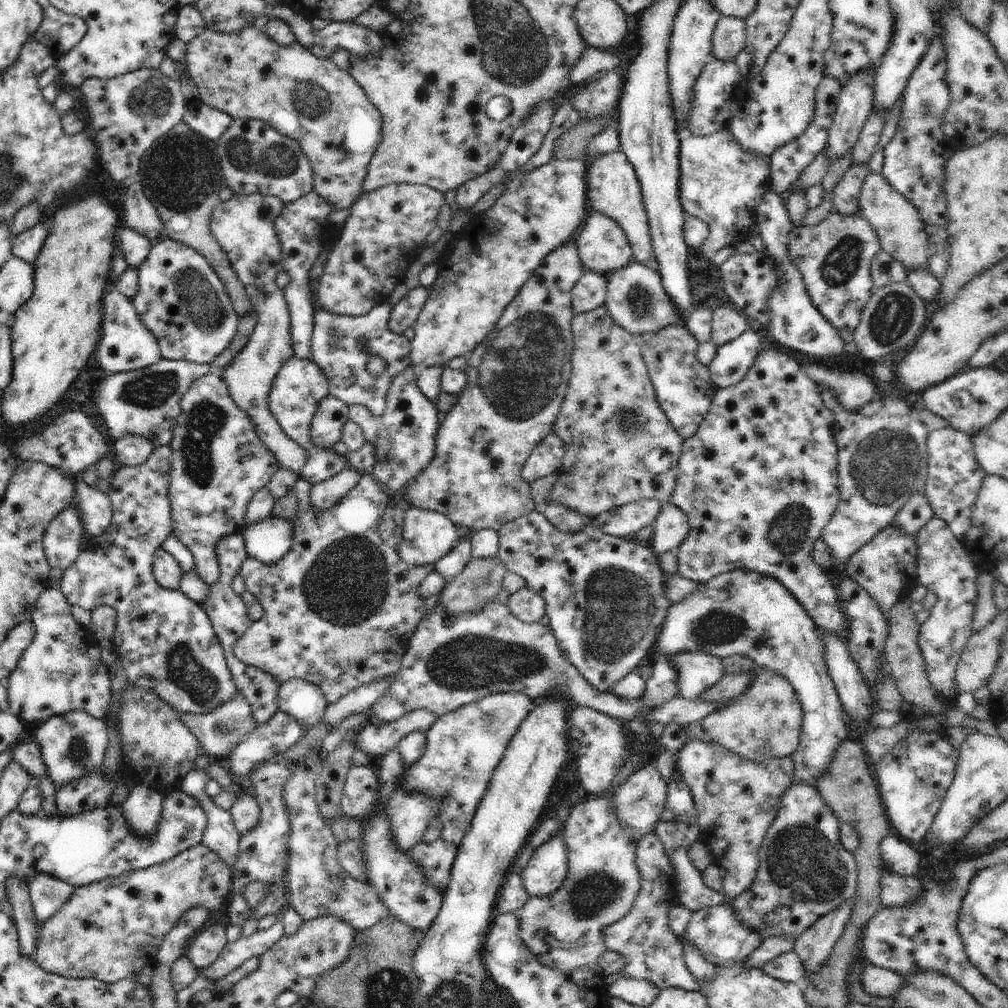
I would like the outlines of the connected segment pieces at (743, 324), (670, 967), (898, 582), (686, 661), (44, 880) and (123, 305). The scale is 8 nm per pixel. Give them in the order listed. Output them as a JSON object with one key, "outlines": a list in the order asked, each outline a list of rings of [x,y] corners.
{"outlines":[[[[716,308],[711,316],[711,341],[719,347],[732,342],[748,330],[747,315],[736,308]]],[[[655,832],[642,838],[636,850],[636,866],[640,870],[640,890],[634,900],[634,906],[624,918],[610,925],[603,939],[607,950],[618,952],[624,958],[624,968],[618,974],[607,979],[610,986],[622,978],[646,979],[660,990],[681,988],[698,991],[699,984],[688,970],[684,960],[684,948],[678,935],[670,930],[670,910],[680,903],[678,900],[678,876],[670,866],[670,856],[665,853],[664,844]]],[[[888,525],[850,558],[846,565],[846,576],[860,584],[866,594],[872,596],[880,612],[887,613],[896,602],[907,598],[918,586],[916,562],[918,562],[916,537],[904,534],[900,528]]],[[[680,652],[667,657],[678,672],[678,692],[686,700],[700,698],[722,676],[722,659],[704,652]]],[[[46,872],[28,877],[29,896],[36,920],[43,925],[72,896],[75,886]]],[[[110,292],[104,298],[101,337],[96,345],[96,358],[104,370],[112,374],[125,373],[148,368],[162,359],[161,350],[156,338],[142,324],[140,315],[136,312],[133,300],[128,300],[124,294]]]]}

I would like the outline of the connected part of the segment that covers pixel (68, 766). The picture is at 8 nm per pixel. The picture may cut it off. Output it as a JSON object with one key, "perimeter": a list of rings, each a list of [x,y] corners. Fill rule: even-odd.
{"perimeter":[[[78,711],[54,716],[36,730],[34,740],[40,746],[42,760],[46,763],[47,773],[55,790],[102,766],[109,742],[106,727],[105,721],[94,718],[87,712]]]}

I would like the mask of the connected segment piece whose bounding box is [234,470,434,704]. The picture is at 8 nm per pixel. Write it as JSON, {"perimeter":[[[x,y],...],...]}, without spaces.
{"perimeter":[[[366,471],[361,473],[362,478],[360,482],[340,500],[332,508],[324,510],[320,516],[312,510],[310,506],[309,492],[307,490],[307,484],[304,479],[300,478],[293,486],[296,490],[296,498],[298,498],[298,508],[296,514],[292,518],[292,524],[294,524],[294,542],[290,548],[290,552],[278,560],[276,564],[264,564],[260,562],[258,558],[254,558],[250,555],[246,557],[246,560],[242,563],[239,572],[242,574],[244,582],[246,582],[246,588],[257,598],[257,602],[264,608],[264,614],[262,618],[255,621],[250,630],[246,630],[246,634],[242,638],[238,638],[238,642],[234,644],[234,654],[240,662],[244,664],[250,664],[250,666],[256,666],[268,674],[272,674],[274,678],[281,684],[287,680],[297,678],[312,682],[322,690],[325,694],[326,700],[329,704],[336,704],[346,694],[350,694],[352,690],[358,690],[359,686],[364,684],[370,684],[370,682],[380,682],[383,678],[388,676],[395,677],[400,670],[401,660],[404,654],[406,654],[406,645],[414,631],[416,630],[418,623],[423,619],[426,608],[424,607],[424,596],[418,594],[418,586],[432,570],[434,565],[426,566],[410,566],[406,564],[398,553],[392,547],[386,546],[383,540],[378,536],[378,520],[382,518],[382,514],[386,512],[386,508],[390,506],[392,501],[391,493],[384,488],[384,486],[375,479],[372,471]]]}

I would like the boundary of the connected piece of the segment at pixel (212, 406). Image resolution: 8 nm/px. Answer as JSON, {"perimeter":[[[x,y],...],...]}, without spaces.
{"perimeter":[[[208,373],[192,382],[192,386],[180,400],[180,408],[182,414],[176,418],[172,440],[169,442],[172,446],[173,471],[170,472],[172,480],[168,500],[172,508],[172,520],[176,522],[171,535],[192,552],[196,574],[211,587],[218,582],[221,575],[220,560],[216,554],[220,538],[236,534],[240,530],[252,496],[272,480],[280,466],[276,462],[276,456],[254,432],[254,422],[250,416],[236,406],[222,377]]]}

